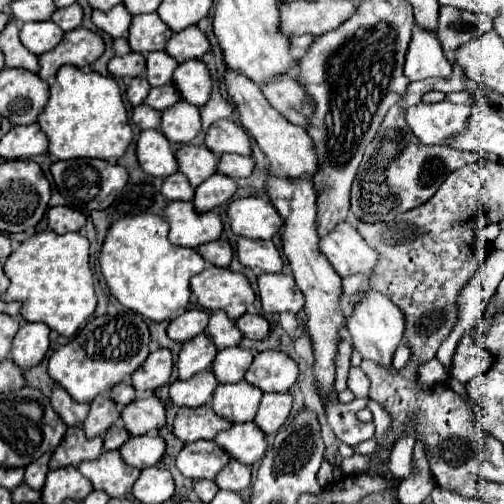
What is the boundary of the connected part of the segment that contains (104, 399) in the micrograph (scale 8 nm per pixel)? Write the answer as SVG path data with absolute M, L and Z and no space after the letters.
M102 394L96 396L90 402L90 414L84 420L84 432L88 438L96 438L108 432L110 424L114 424L120 418L120 412L114 404L114 400L110 398L110 394Z

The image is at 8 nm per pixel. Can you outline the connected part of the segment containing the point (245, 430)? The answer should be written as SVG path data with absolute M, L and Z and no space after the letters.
M254 422L232 424L232 428L220 432L214 440L232 458L240 460L246 466L252 466L256 460L260 460L268 448L264 432Z

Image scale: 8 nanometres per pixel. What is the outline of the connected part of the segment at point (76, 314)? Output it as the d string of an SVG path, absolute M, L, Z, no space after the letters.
M40 232L20 244L18 250L4 264L10 286L4 300L22 302L22 316L28 322L46 322L62 336L72 336L96 310L98 298L94 292L94 278L90 272L90 242L82 234L56 234Z

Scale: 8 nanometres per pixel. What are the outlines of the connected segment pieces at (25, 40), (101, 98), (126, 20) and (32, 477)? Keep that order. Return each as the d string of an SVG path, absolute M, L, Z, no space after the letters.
M26 22L20 30L20 40L22 44L36 56L50 52L60 40L62 40L64 32L52 22Z
M62 66L58 70L58 76L50 84L50 100L38 116L38 126L50 140L48 154L54 160L120 158L134 140L118 82L112 76L102 76L94 70L76 66Z
M118 4L118 6L114 6L110 12L94 10L92 22L96 24L96 28L104 30L104 32L110 34L112 38L118 38L118 36L124 36L124 34L128 32L130 22L132 22L132 14L126 10L124 4Z
M50 452L42 454L38 460L34 460L32 464L26 466L26 476L24 476L24 482L34 488L34 490L42 490L44 486L44 480L46 480L46 474L48 474L48 462L50 462Z

